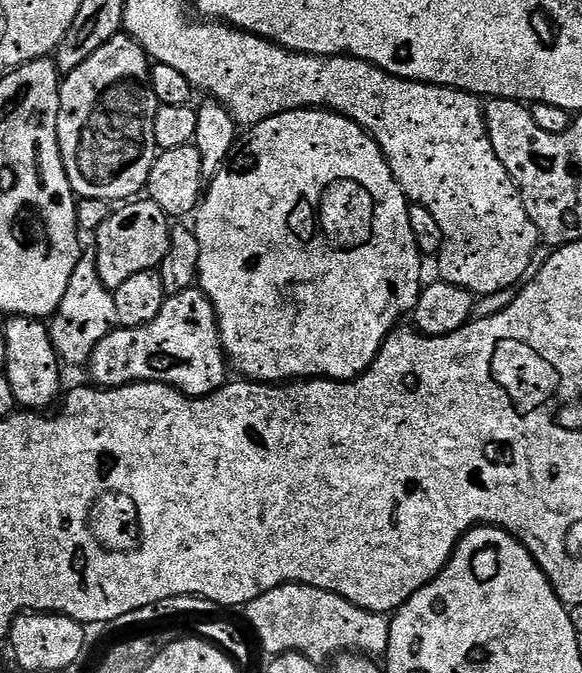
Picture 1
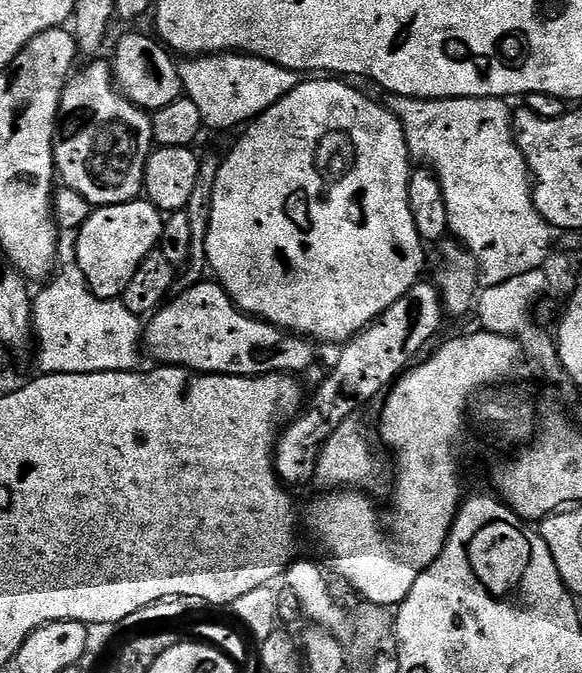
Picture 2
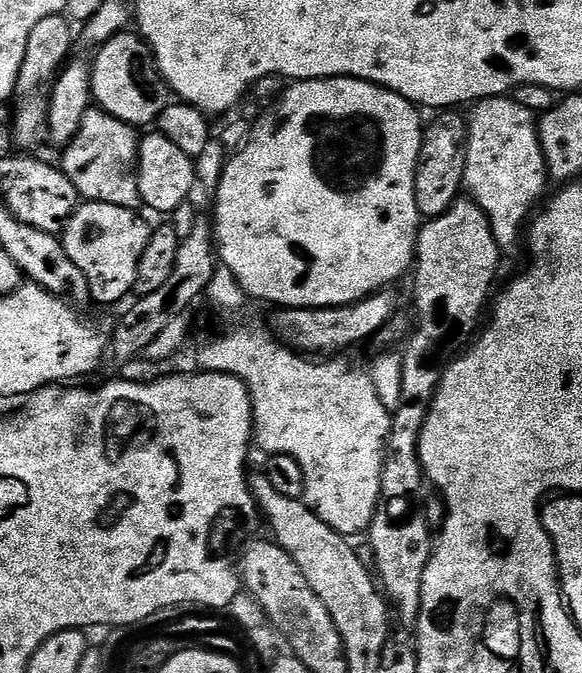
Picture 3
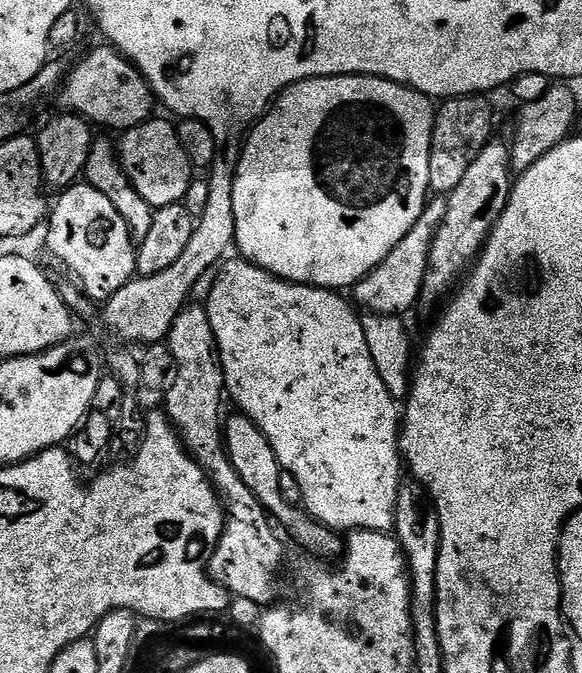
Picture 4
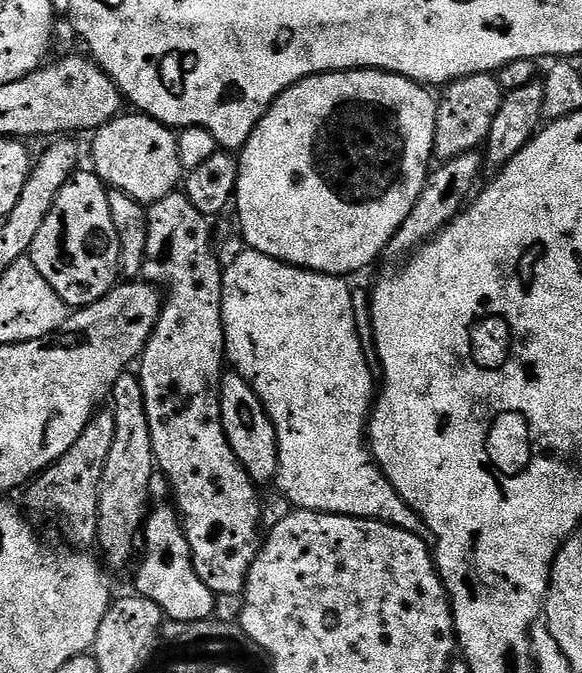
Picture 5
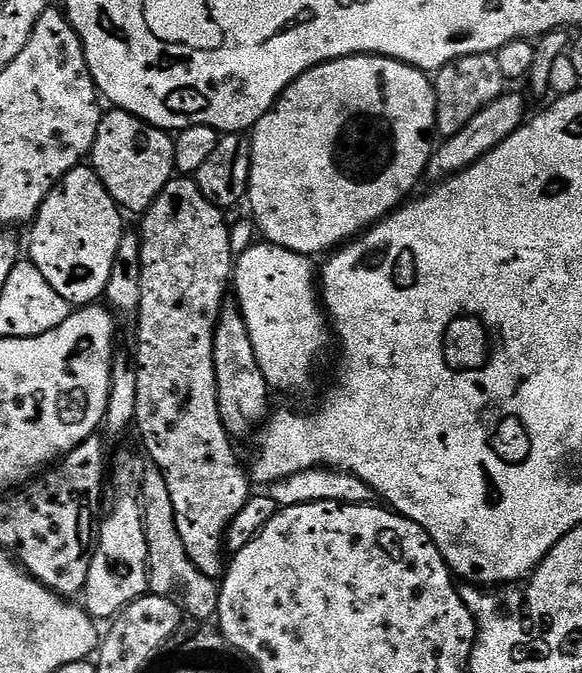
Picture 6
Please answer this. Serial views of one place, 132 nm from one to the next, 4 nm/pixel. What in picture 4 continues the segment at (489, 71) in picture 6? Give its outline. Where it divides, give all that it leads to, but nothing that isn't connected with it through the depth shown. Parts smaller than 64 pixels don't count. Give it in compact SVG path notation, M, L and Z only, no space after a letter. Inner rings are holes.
M456 96L453 100L443 101L435 109L432 121L432 153L430 154L430 182L429 189L436 194L447 194L462 182L470 162L478 158L478 154L488 145L492 132L492 112L488 109L487 99L480 96Z

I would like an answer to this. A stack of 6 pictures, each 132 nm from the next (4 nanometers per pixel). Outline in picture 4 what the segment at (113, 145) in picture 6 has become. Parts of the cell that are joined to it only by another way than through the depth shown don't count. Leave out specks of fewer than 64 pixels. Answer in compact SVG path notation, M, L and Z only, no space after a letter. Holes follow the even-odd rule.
M149 118L144 123L127 129L118 140L118 155L124 175L134 186L134 190L153 210L181 203L186 190L194 182L192 163L178 142L176 124L171 119Z

